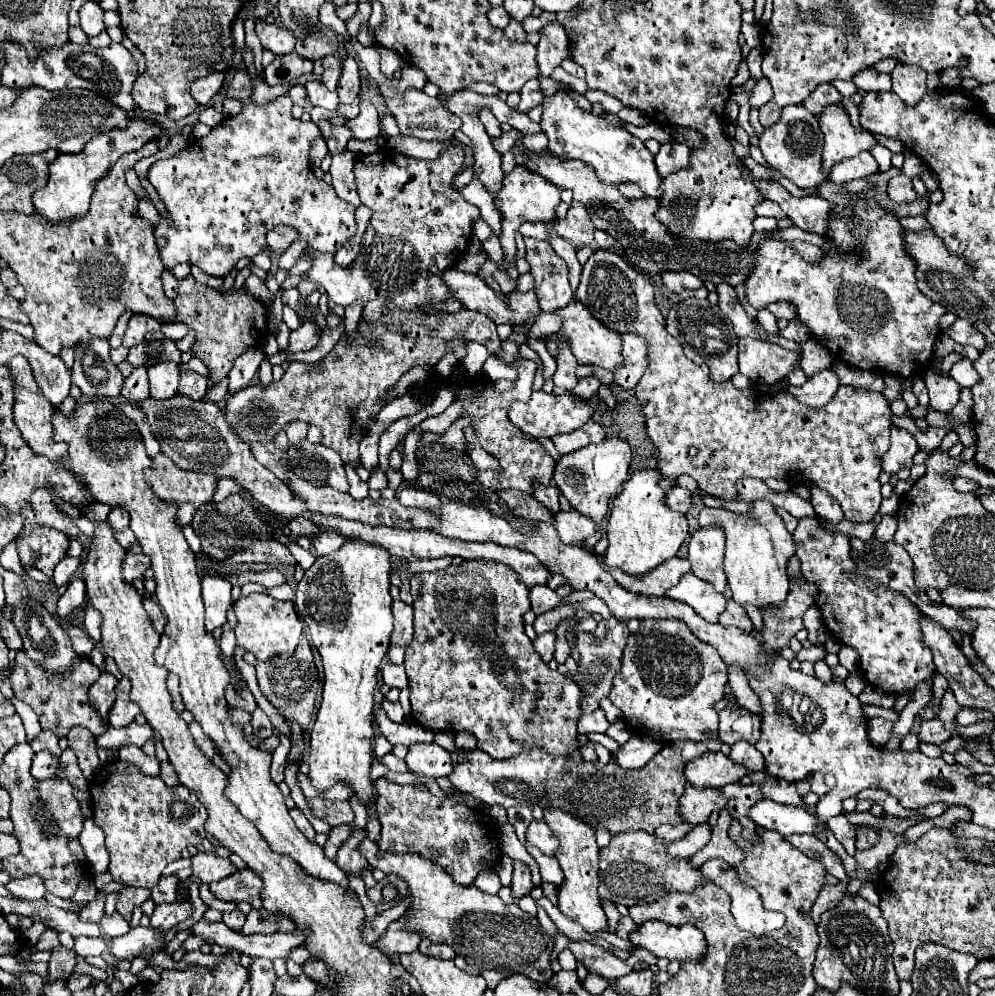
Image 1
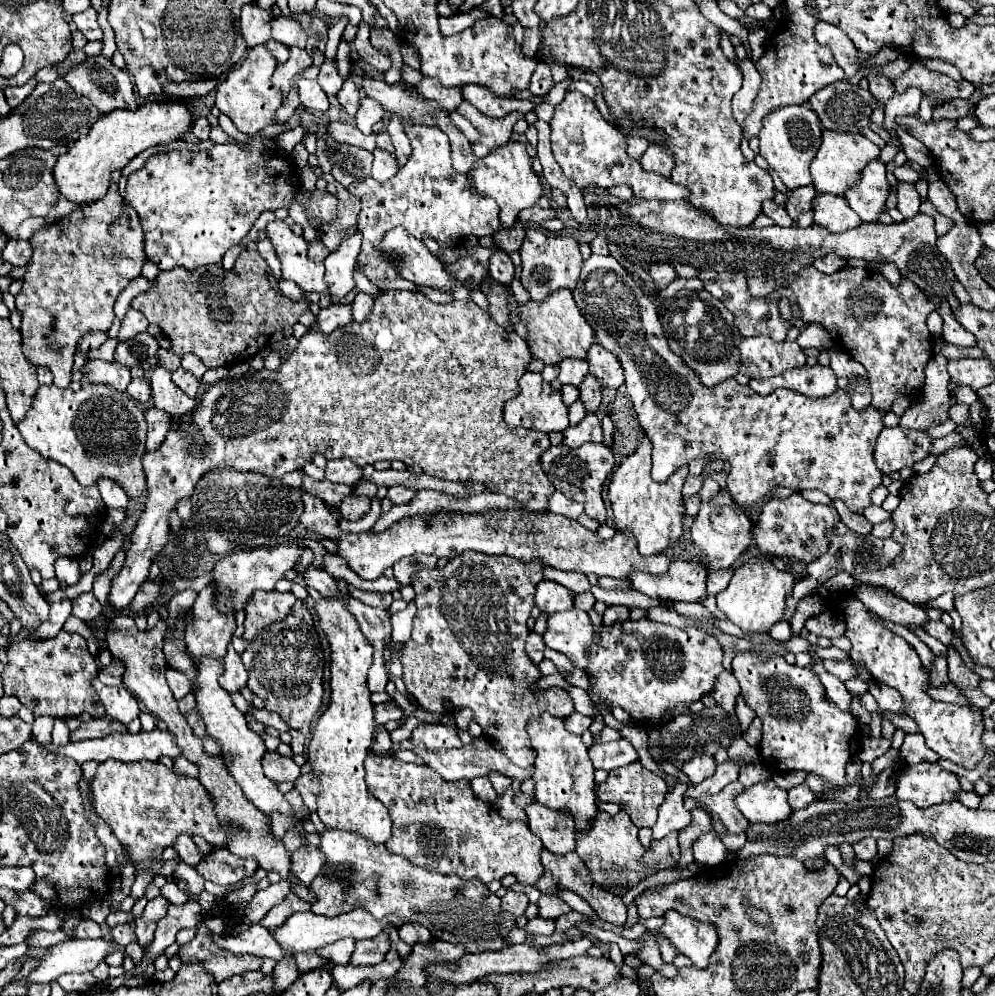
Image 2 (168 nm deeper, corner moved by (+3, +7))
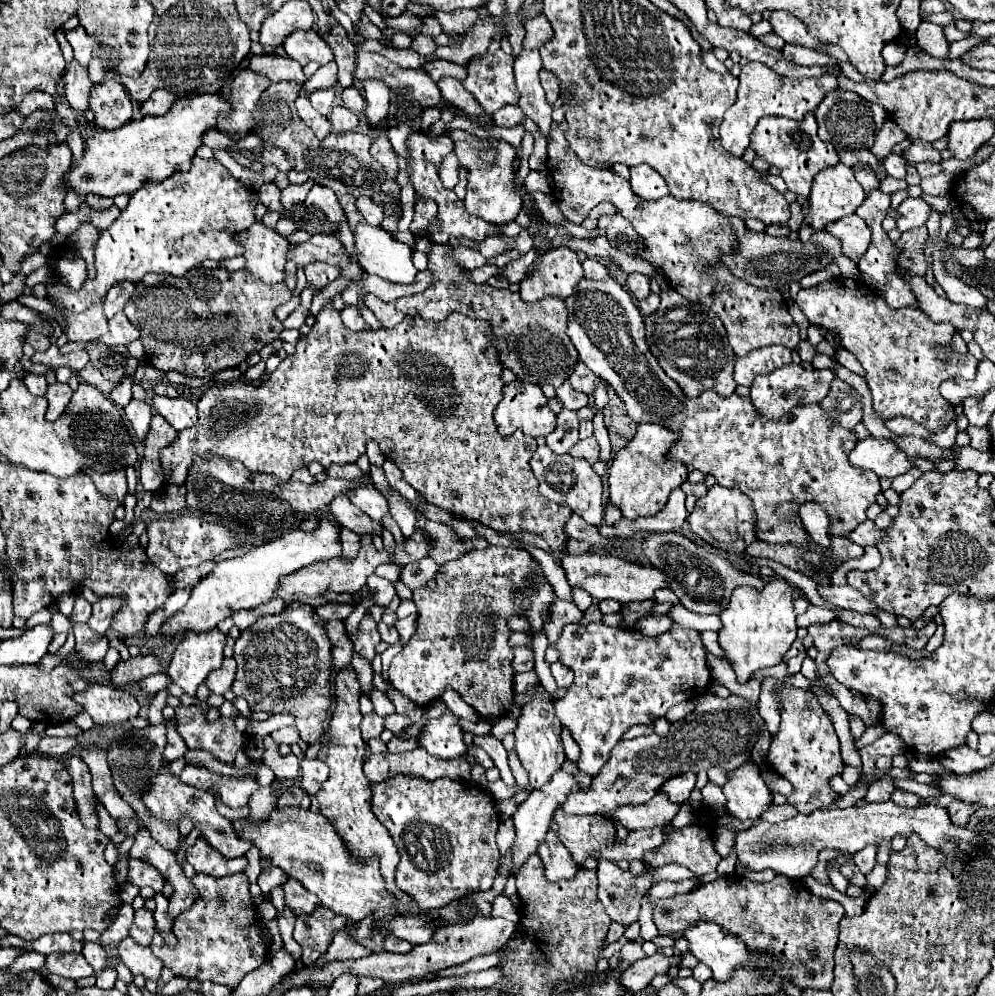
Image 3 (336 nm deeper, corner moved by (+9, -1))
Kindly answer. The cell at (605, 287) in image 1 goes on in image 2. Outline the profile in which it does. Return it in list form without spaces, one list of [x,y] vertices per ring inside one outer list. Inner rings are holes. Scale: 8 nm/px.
[[[591,254],[583,262],[573,298],[581,314],[593,326],[597,344],[613,350],[621,358],[627,392],[635,406],[637,418],[651,440],[653,480],[665,482],[675,470],[687,466],[691,460],[707,454],[721,454],[731,464],[727,490],[741,506],[759,504],[759,500],[763,500],[775,486],[789,486],[793,490],[817,488],[831,498],[843,500],[847,508],[857,514],[863,514],[863,510],[871,504],[871,492],[881,484],[883,476],[873,458],[875,438],[883,428],[885,414],[881,410],[873,406],[855,410],[851,404],[851,394],[843,388],[837,388],[829,398],[811,400],[785,388],[779,388],[767,396],[759,396],[749,386],[739,386],[733,378],[719,382],[715,388],[703,386],[699,374],[671,352],[649,294],[643,292],[641,284],[613,256]]]

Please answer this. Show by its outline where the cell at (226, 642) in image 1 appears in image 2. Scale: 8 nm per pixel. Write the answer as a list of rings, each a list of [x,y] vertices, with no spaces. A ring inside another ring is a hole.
[[[229,644],[227,654],[225,654],[225,672],[219,676],[219,684],[223,690],[227,690],[229,694],[233,692],[241,692],[241,688],[247,686],[247,670],[241,662],[241,656],[235,652],[235,648]]]

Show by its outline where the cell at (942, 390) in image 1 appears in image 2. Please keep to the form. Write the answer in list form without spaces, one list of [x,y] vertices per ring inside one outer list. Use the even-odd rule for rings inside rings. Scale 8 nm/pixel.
[[[957,384],[957,386],[951,390],[951,396],[953,396],[959,404],[967,404],[967,406],[971,406],[973,402],[977,402],[977,394],[975,394],[969,386],[963,386],[963,384]]]

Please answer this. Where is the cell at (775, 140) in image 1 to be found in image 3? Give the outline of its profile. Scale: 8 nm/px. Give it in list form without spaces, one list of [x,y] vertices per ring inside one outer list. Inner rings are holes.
[[[807,112],[801,122],[783,118],[783,116],[761,118],[755,128],[751,148],[757,152],[757,156],[763,156],[769,164],[781,170],[781,178],[787,182],[791,192],[795,192],[797,196],[805,196],[805,198],[809,198],[813,178],[821,170],[835,166],[835,162],[839,162],[839,156],[835,148],[831,146],[831,142],[823,142],[817,136],[817,122],[815,122],[813,112]]]

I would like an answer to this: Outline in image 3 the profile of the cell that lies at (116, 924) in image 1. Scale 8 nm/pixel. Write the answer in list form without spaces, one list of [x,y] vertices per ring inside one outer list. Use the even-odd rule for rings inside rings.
[[[125,938],[117,946],[121,962],[131,970],[133,976],[143,976],[145,980],[159,980],[163,964],[153,956],[149,946],[139,946],[135,940]]]

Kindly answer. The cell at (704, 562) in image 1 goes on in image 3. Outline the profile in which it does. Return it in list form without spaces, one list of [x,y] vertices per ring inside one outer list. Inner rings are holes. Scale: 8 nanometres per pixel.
[[[719,484],[711,486],[707,496],[695,502],[693,512],[689,514],[689,524],[695,534],[699,534],[707,544],[727,552],[743,554],[745,548],[755,540],[755,514],[751,500],[739,488],[723,488]]]

